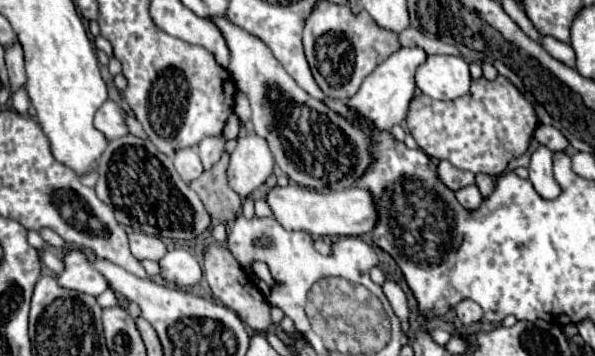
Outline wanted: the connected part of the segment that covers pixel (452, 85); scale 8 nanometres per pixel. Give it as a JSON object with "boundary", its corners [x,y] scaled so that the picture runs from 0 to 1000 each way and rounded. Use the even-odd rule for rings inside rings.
{"boundary":[[[723,154],[699,199],[703,250],[726,278],[766,278],[790,250],[787,177],[763,154]]]}

